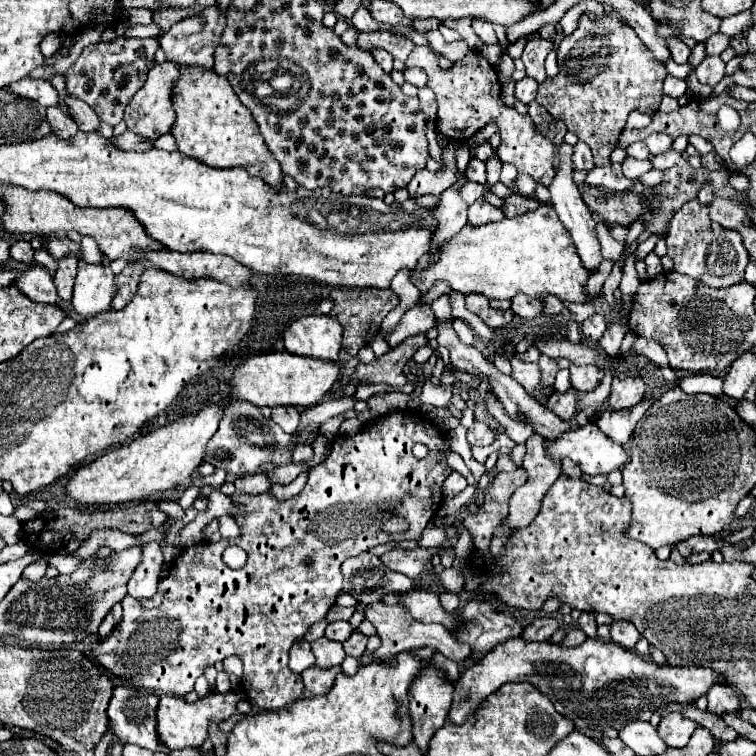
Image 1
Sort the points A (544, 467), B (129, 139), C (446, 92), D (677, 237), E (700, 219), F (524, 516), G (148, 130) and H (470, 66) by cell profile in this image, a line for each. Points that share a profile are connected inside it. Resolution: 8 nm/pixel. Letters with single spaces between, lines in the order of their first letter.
A F
B
C H
D E
G

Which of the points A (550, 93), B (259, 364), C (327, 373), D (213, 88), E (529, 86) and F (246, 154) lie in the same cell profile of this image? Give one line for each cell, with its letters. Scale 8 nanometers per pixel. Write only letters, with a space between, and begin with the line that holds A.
A
B C
D F
E

